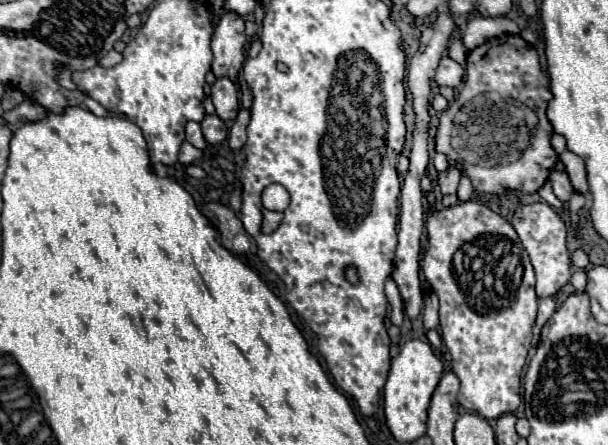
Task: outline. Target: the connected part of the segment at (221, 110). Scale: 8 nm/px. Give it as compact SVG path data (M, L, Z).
M228 77L216 79L216 83L212 85L212 103L216 107L216 115L224 121L232 121L238 115L238 91L236 85L232 81L228 81Z

